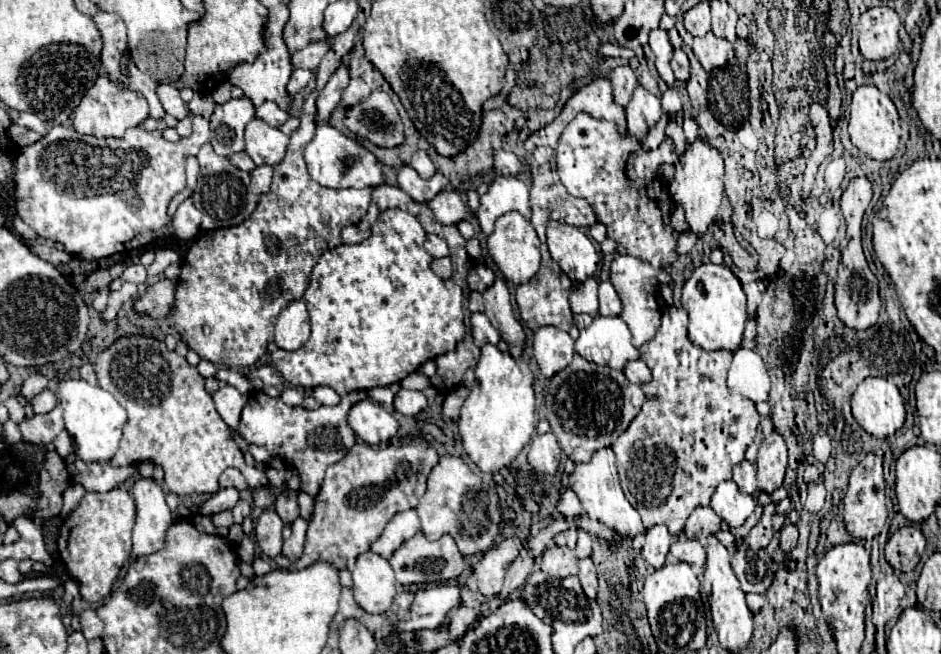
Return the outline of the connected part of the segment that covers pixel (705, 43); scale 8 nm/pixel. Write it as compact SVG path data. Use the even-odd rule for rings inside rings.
M708 33L706 37L696 37L694 39L694 55L698 57L698 61L702 63L702 67L710 73L714 69L722 69L730 63L732 59L732 45L724 39L714 37L714 33Z

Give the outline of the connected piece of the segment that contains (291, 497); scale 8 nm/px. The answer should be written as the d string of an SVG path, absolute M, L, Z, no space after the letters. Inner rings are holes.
M284 489L276 499L276 513L282 517L282 521L292 523L298 517L298 505L296 505L296 491Z

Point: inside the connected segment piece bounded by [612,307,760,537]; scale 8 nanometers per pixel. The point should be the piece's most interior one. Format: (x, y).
(691, 431)

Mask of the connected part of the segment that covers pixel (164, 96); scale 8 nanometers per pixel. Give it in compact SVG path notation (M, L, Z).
M160 83L156 87L156 93L160 97L160 103L164 107L164 111L176 119L184 119L188 109L186 109L186 103L182 101L180 97L180 89L176 89L172 83Z

